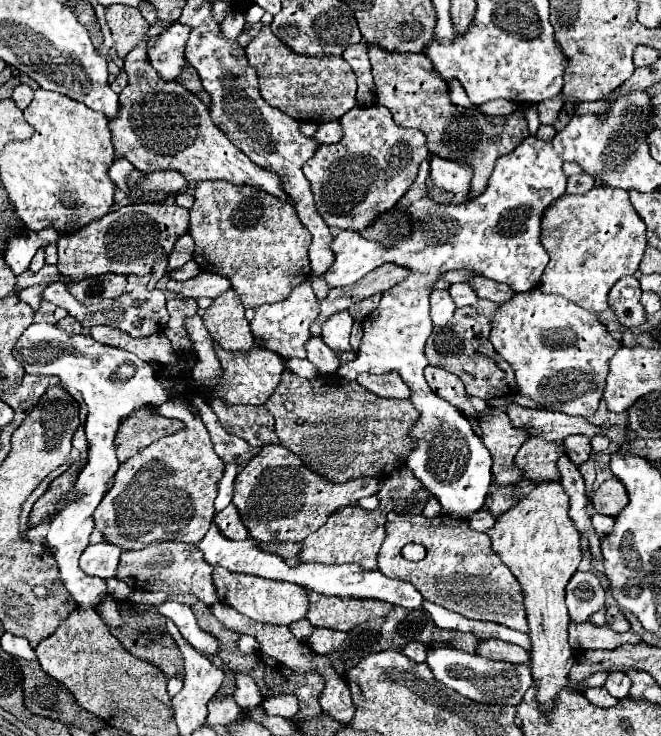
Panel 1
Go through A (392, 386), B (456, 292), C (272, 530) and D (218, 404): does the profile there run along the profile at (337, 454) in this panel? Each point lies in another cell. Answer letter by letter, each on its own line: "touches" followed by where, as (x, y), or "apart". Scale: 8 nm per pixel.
A: touches (380, 395)
B: apart
C: touches (321, 475)
D: touches (274, 422)

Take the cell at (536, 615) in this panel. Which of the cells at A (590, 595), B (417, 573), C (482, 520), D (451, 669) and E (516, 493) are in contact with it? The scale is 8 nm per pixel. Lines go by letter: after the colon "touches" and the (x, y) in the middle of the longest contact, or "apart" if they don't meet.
A: touches (564, 596)
B: touches (513, 575)
C: touches (492, 527)
D: touches (531, 673)
E: touches (516, 503)

